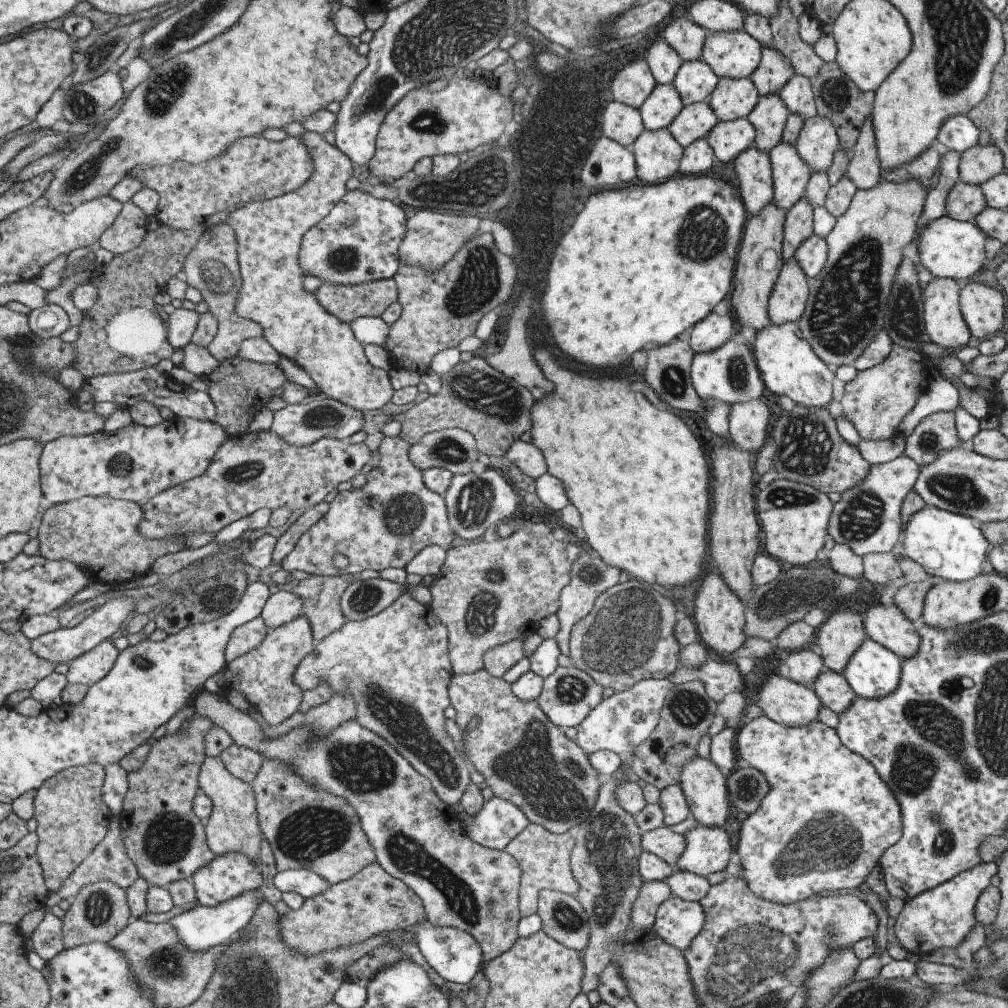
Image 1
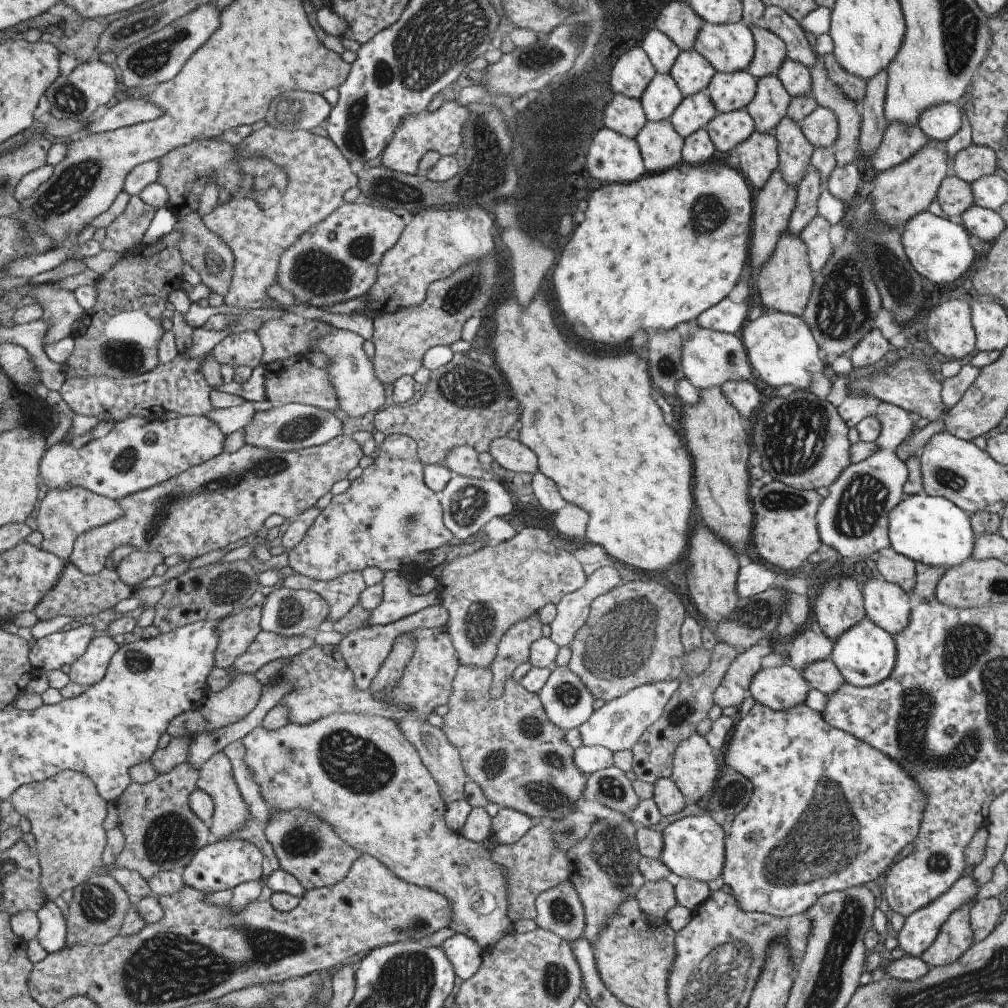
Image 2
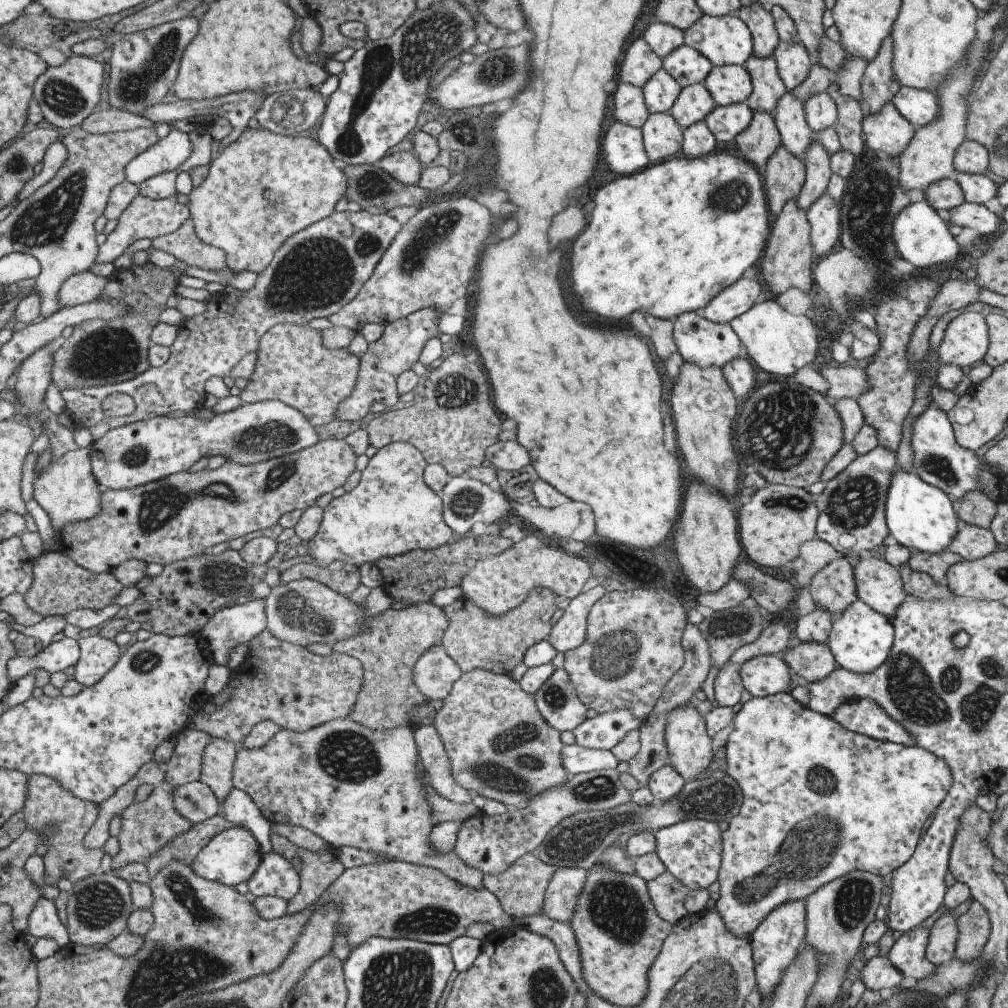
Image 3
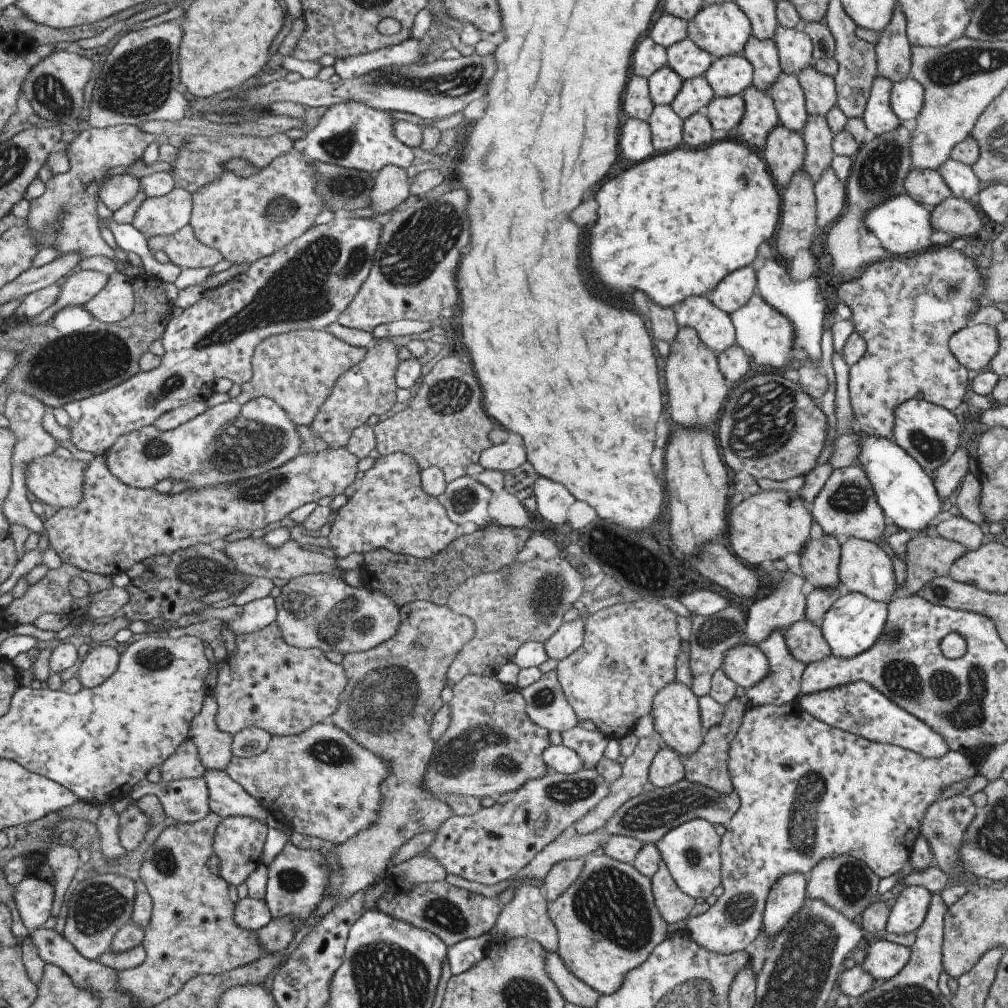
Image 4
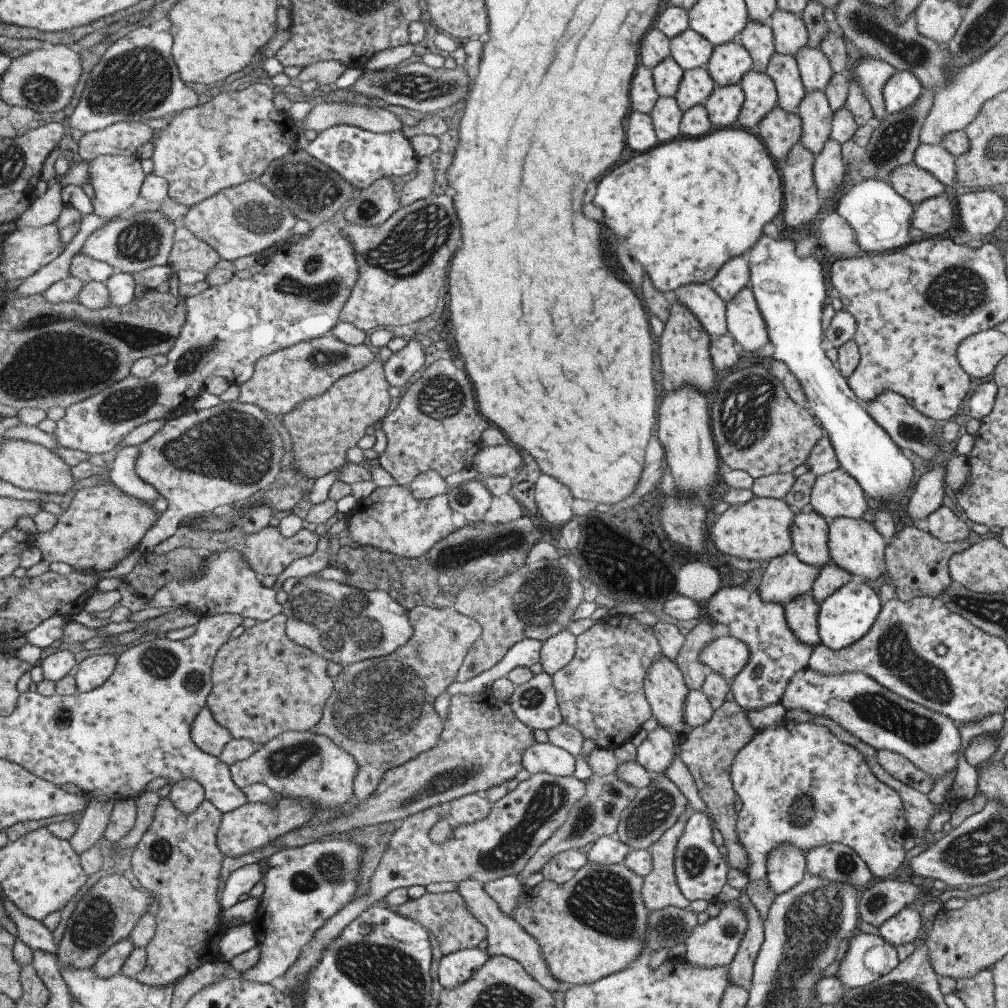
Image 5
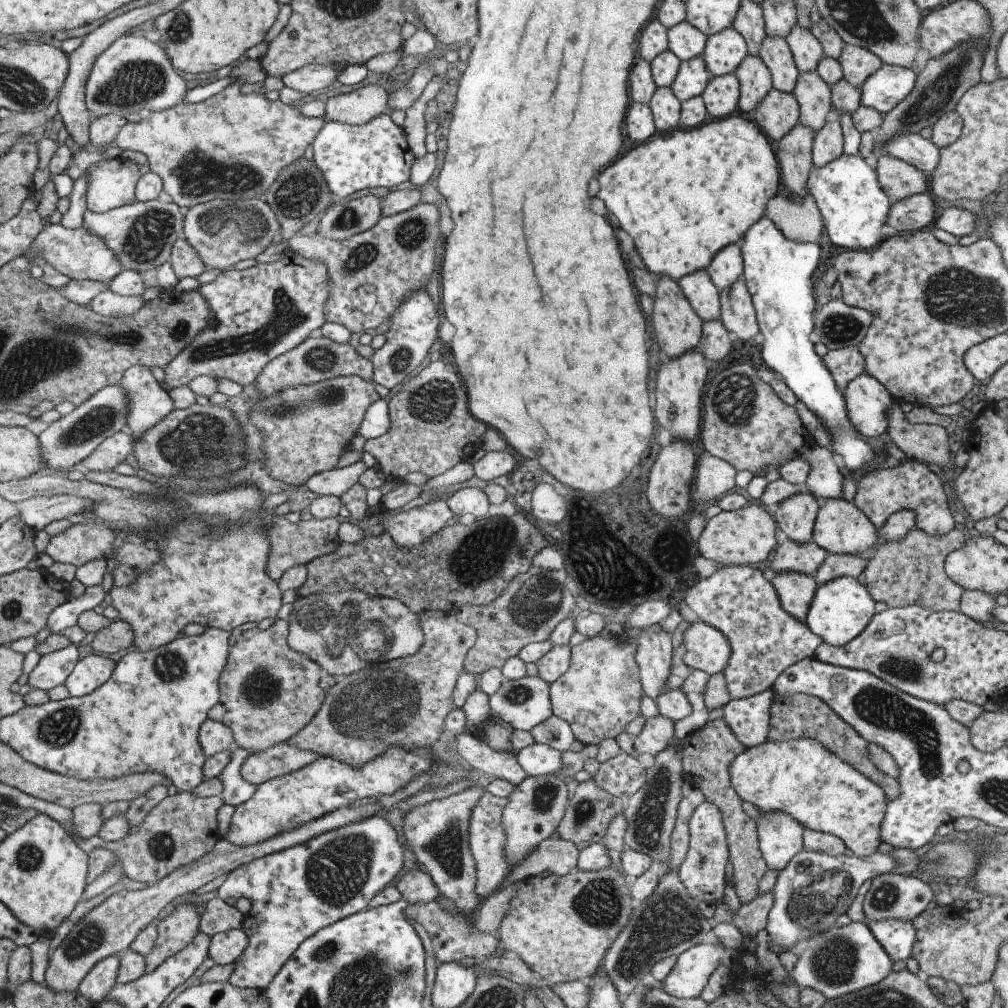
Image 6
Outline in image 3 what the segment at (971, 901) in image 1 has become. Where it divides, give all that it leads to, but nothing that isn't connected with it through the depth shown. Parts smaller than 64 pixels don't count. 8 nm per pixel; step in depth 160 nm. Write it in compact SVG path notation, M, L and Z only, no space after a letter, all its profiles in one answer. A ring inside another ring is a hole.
M920 926L898 934L885 958L896 968L906 982L930 977L936 971L924 955L928 930Z

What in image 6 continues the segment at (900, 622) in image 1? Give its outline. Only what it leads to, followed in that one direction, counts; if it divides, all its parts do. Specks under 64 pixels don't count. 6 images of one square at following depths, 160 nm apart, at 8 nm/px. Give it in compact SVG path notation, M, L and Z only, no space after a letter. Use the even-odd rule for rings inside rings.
M827 497L819 500L818 509L811 533L811 540L823 550L835 554L859 555L869 558L876 547L876 528L869 519L852 502L839 497L834 499Z

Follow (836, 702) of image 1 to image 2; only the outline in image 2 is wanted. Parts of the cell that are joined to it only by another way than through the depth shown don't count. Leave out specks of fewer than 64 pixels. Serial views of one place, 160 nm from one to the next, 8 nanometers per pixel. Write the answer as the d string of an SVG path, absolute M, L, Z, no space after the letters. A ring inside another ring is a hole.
M828 658L807 663L800 672L809 688L822 692L825 696L833 694L842 685L843 677Z

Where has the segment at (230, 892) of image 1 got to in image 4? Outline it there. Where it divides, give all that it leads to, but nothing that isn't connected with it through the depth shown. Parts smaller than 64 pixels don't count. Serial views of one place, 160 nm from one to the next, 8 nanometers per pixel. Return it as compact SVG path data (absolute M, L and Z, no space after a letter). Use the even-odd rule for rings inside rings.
M238 816L222 820L214 840L214 852L220 861L219 874L232 886L245 883L249 875L262 865L261 852L267 834L269 834L269 826L261 819Z

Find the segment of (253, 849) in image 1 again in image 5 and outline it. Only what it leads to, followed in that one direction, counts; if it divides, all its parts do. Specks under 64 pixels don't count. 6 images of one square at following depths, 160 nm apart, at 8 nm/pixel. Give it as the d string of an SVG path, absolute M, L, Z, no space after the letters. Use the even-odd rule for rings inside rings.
M206 707L198 714L193 728L194 741L207 754L220 757L223 749L234 739L234 735L224 727Z

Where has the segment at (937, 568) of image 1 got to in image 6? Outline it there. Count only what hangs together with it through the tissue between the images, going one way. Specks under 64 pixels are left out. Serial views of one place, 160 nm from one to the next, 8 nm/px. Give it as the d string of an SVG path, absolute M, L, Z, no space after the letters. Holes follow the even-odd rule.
M763 214L753 224L750 224L745 234L737 242L742 258L741 279L746 284L756 316L758 332L761 340L758 341L760 360L767 368L775 371L785 383L785 386L801 401L812 413L815 413L826 426L827 443L833 445L835 453L843 459L843 464L851 474L856 475L865 470L864 464L874 458L873 450L861 440L861 436L853 428L846 417L844 400L831 378L830 372L825 368L820 356L813 352L813 345L807 338L812 331L812 312L817 303L813 290L813 274L819 262L819 246L813 243L797 242L788 239L775 225Z

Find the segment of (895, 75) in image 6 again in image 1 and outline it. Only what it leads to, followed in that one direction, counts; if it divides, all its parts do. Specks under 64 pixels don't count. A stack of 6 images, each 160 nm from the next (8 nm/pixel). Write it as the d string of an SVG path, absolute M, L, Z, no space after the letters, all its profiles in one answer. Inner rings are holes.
M951 115L942 122L936 139L945 148L962 153L977 143L978 130L966 115Z

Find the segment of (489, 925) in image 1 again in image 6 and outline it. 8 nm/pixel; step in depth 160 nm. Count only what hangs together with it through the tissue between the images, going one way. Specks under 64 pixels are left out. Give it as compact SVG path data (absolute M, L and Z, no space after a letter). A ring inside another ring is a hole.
M286 742L279 743L250 756L242 764L241 774L246 781L258 787L271 779L301 770L319 757L311 751L287 745Z

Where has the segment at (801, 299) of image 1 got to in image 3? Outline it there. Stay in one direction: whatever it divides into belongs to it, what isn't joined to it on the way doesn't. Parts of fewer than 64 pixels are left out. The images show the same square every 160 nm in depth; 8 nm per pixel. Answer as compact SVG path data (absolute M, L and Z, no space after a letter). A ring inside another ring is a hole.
M789 199L779 214L771 219L768 239L764 246L763 258L759 271L764 282L777 296L791 287L807 293L810 287L812 246L810 226L806 219L806 211L796 205L796 199Z

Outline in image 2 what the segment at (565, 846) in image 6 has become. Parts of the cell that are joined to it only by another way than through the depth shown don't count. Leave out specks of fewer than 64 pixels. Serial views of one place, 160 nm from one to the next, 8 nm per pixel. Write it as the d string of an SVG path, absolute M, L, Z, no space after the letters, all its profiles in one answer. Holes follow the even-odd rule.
M567 878L539 893L534 902L535 924L567 942L583 936L584 910Z

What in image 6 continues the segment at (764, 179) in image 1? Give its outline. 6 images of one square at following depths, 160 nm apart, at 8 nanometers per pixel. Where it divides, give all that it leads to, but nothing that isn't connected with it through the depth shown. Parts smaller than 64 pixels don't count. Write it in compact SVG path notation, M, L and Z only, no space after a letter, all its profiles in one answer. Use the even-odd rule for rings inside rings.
M747 53L733 74L738 80L738 109L749 112L772 87L770 72L757 55Z

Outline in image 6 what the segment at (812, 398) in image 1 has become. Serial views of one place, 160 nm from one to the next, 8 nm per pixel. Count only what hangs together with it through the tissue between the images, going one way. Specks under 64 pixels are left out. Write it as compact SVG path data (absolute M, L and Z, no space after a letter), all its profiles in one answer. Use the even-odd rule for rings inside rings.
M741 278L733 281L731 286L718 291L720 304L718 318L726 328L739 340L749 340L758 332L756 316L746 284Z

